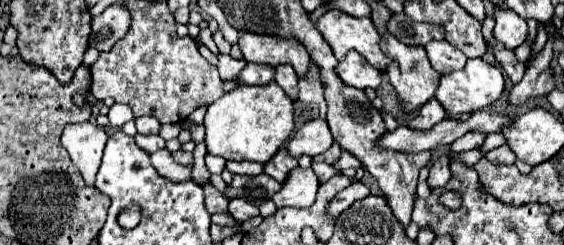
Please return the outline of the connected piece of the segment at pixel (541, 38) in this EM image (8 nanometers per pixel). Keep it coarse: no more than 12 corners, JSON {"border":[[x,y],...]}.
{"border":[[538,22],[538,34],[529,60],[543,49],[548,39],[544,25]]}

